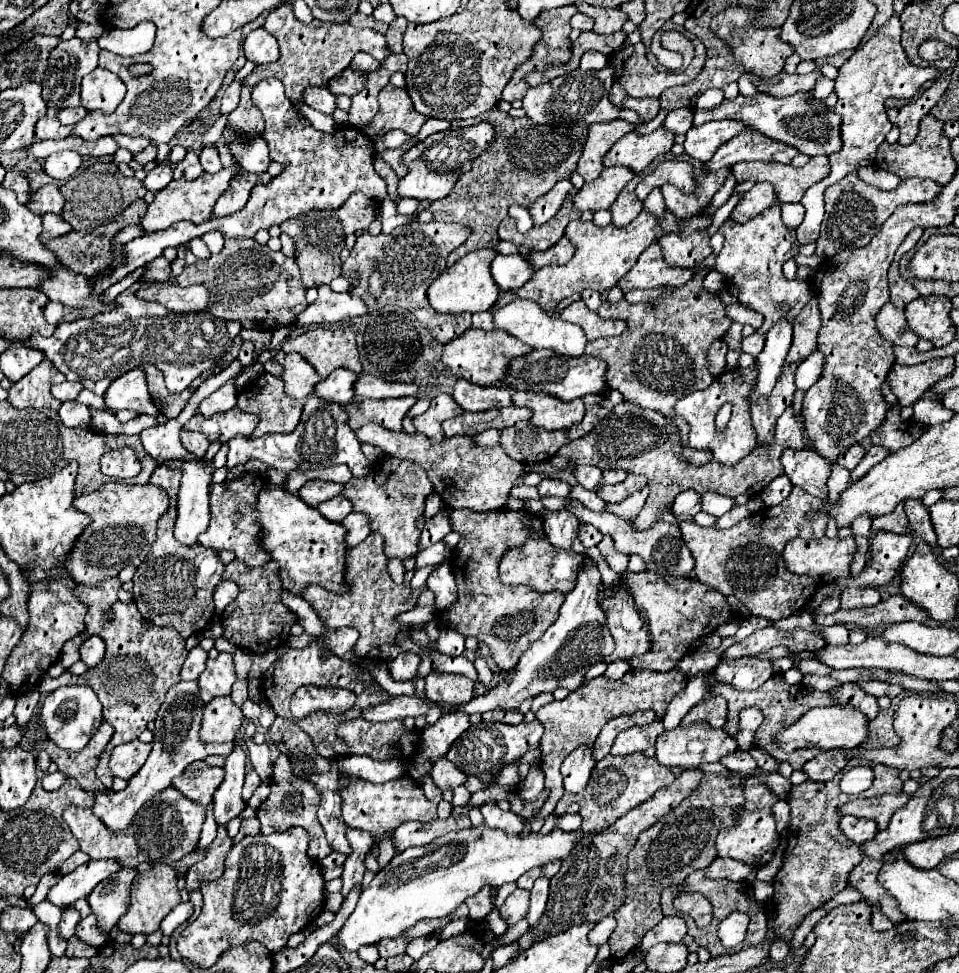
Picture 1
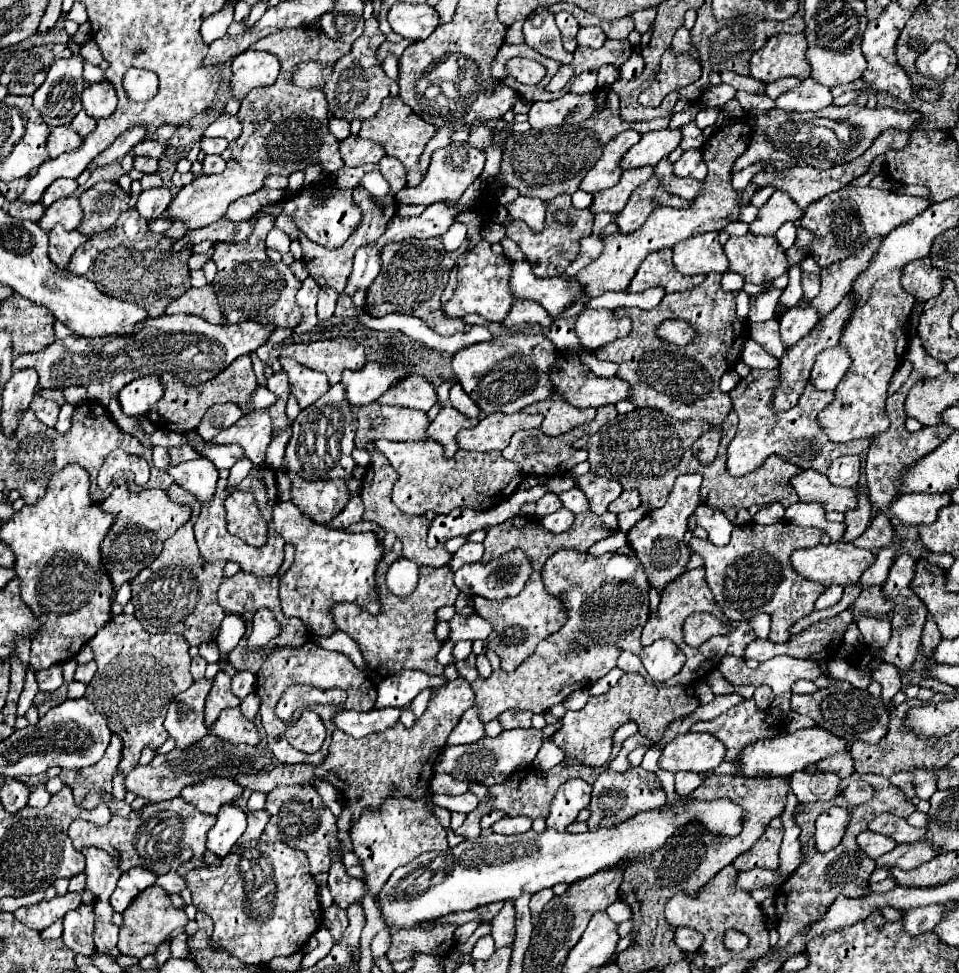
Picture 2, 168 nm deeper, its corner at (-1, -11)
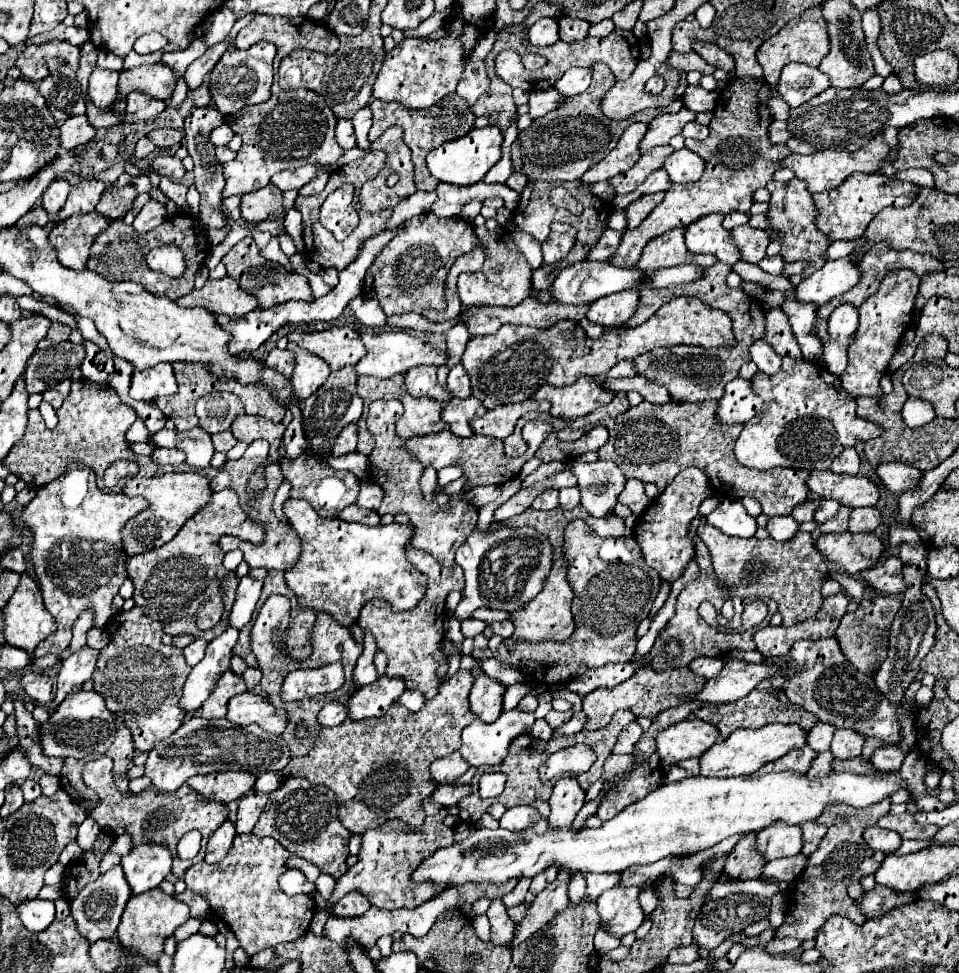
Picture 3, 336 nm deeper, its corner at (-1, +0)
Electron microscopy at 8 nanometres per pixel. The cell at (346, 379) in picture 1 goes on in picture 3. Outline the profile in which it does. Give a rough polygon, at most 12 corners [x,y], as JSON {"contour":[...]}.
{"contour":[[405,332],[363,334],[357,376],[441,366],[445,352]]}

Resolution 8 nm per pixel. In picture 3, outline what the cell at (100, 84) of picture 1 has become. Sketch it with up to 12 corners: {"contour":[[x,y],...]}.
{"contour":[[93,68],[88,95],[97,108],[117,100],[119,72]]}

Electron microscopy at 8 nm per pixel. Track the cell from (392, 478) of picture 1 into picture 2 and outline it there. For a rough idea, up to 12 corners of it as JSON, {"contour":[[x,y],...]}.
{"contour":[[373,443],[361,485],[363,521],[395,533],[403,557],[443,567],[451,553],[427,547],[429,519],[391,501],[399,473]]}

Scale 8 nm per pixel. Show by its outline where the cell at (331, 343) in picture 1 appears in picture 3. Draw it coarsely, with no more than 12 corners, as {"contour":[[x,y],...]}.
{"contour":[[349,326],[291,332],[287,338],[323,358],[331,370],[367,354]]}

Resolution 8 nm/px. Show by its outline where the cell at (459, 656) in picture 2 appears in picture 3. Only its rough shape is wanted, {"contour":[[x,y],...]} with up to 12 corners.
{"contour":[[463,620],[461,632],[465,638],[475,638],[487,628],[481,620]]}

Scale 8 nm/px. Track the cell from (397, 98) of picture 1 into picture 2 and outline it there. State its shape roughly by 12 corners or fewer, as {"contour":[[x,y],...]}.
{"contour":[[387,97],[363,121],[359,137],[383,145],[409,169],[423,175],[417,159],[437,129]]}

